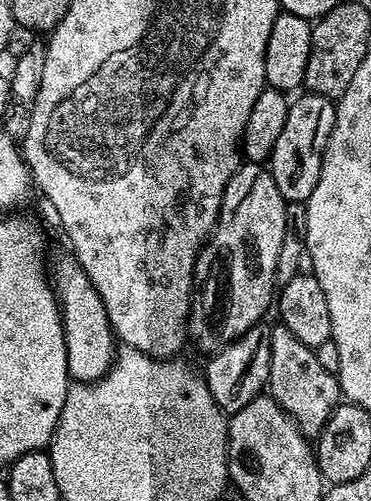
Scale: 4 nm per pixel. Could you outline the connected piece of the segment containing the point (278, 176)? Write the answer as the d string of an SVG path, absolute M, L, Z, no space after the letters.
M305 92L303 96L289 104L286 127L282 127L282 135L278 135L278 143L274 143L274 151L270 158L272 178L288 203L306 203L310 199L318 183L330 131L334 131L336 122L333 98L309 92Z

